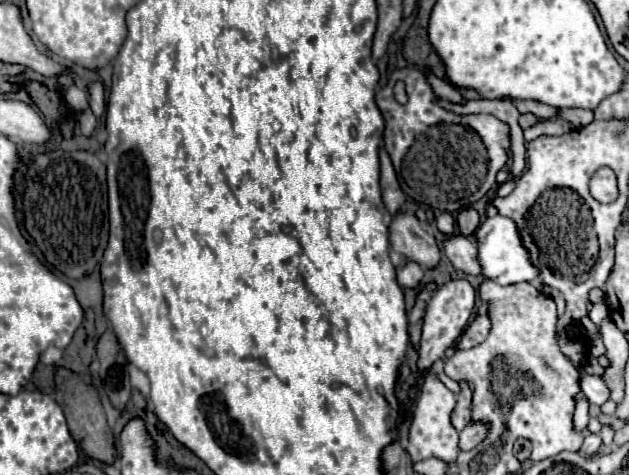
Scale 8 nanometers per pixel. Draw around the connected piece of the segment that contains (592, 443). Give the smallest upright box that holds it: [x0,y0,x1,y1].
[581,432,601,456]

